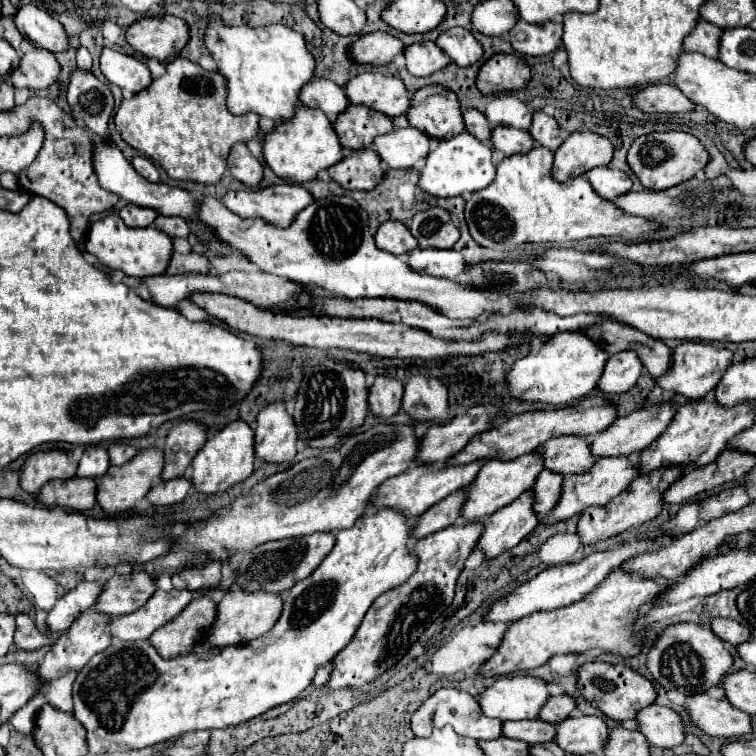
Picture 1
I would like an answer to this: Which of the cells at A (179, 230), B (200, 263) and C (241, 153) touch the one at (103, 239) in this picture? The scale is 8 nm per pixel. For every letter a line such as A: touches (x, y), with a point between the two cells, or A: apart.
A: touches (162, 231)
B: touches (168, 262)
C: apart

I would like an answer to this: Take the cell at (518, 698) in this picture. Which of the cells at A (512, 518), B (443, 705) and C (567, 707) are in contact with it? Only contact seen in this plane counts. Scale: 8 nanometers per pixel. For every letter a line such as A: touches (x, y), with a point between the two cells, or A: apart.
A: apart
B: touches (487, 715)
C: touches (542, 707)

